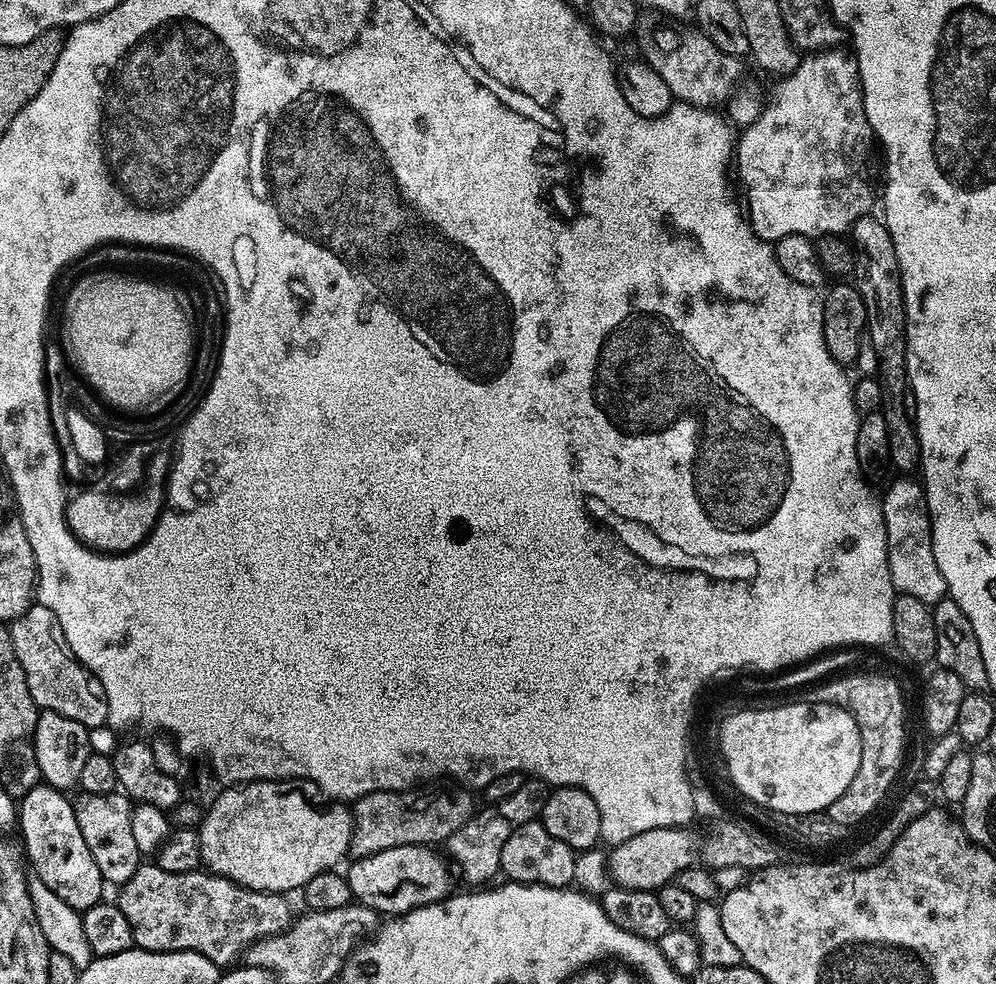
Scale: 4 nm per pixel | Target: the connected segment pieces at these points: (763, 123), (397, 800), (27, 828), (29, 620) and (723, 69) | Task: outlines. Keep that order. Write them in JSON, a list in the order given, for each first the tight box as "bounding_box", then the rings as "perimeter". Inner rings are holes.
[{"bounding_box":[734,50,878,242],"perimeter":[[[844,50],[813,51],[791,74],[777,79],[776,89],[772,97],[767,97],[759,118],[735,141],[734,168],[740,171],[748,195],[746,219],[758,238],[775,242],[790,234],[809,238],[844,234],[858,218],[873,211],[872,199],[877,199],[878,188],[872,185],[872,127],[866,118],[856,57],[840,51]]]},{"bounding_box":[349,786,473,858],"perimeter":[[[417,786],[406,792],[371,792],[355,801],[351,805],[352,837],[349,853],[359,858],[378,854],[378,850],[390,850],[394,846],[440,846],[448,841],[473,816],[473,793],[464,786],[428,787],[432,786]]]},{"bounding_box":[18,782,106,914],"perimeter":[[[43,782],[30,789],[18,800],[18,829],[24,839],[22,848],[27,863],[36,867],[35,879],[46,882],[46,886],[66,902],[66,906],[82,914],[90,906],[101,903],[103,896],[100,895],[106,889],[106,881],[94,862],[94,854],[90,854],[82,839],[82,830],[78,830],[73,801],[64,796],[67,795],[61,789],[49,788]]]},{"bounding_box":[11,602,108,730],"perimeter":[[[33,602],[18,619],[11,621],[12,645],[18,662],[22,662],[22,674],[26,674],[26,686],[30,686],[30,698],[41,710],[54,710],[82,722],[89,730],[104,728],[108,723],[108,703],[102,682],[77,656],[72,653],[62,634],[62,625],[54,618],[54,610]]]},{"bounding_box":[634,11,741,108],"perimeter":[[[641,11],[634,29],[640,56],[666,82],[677,101],[697,104],[699,108],[723,105],[737,87],[741,61],[718,50],[699,28],[684,23],[688,22],[681,22],[664,12]]]}]

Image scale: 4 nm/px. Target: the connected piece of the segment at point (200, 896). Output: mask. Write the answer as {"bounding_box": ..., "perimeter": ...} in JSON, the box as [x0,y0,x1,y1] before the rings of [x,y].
{"bounding_box":[118,862,294,966],"perimeter":[[[144,862],[138,870],[134,870],[134,874],[130,874],[130,878],[126,883],[119,885],[118,903],[122,914],[126,914],[126,922],[130,922],[130,930],[132,931],[132,943],[135,947],[144,948],[147,952],[201,952],[206,958],[210,958],[218,966],[228,966],[233,963],[232,959],[236,955],[241,955],[249,944],[256,940],[261,940],[263,936],[272,936],[275,932],[282,932],[288,927],[293,919],[294,912],[288,909],[288,904],[283,895],[279,892],[259,892],[258,890],[250,890],[243,888],[240,884],[235,884],[233,880],[228,880],[224,876],[214,876],[207,870],[197,870],[187,872],[186,874],[170,874],[166,870],[162,870],[155,862]]]}

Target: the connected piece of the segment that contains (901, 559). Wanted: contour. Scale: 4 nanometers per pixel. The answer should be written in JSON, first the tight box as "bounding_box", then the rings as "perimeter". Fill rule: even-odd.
{"bounding_box":[882,478,948,606],"perimeter":[[[916,478],[896,479],[900,480],[894,481],[888,493],[882,496],[890,578],[899,595],[918,598],[918,602],[934,606],[948,596],[948,587],[946,578],[942,578],[942,570],[938,570],[938,562],[934,562],[932,523],[924,497],[924,485]]]}

